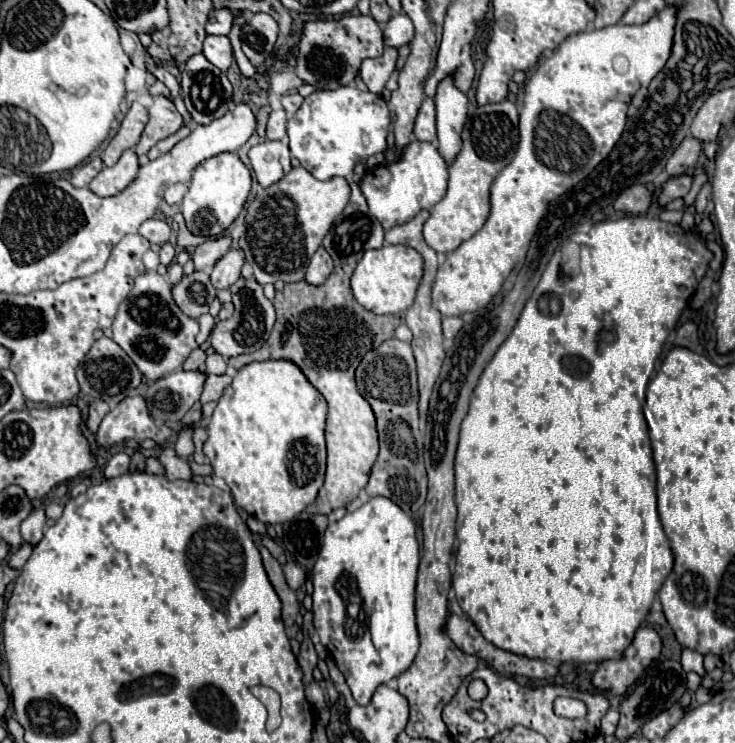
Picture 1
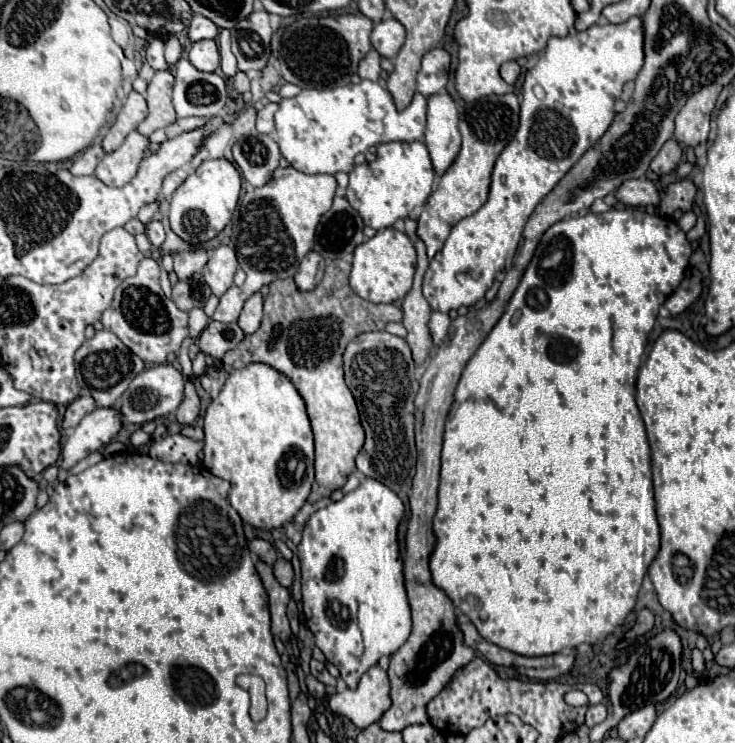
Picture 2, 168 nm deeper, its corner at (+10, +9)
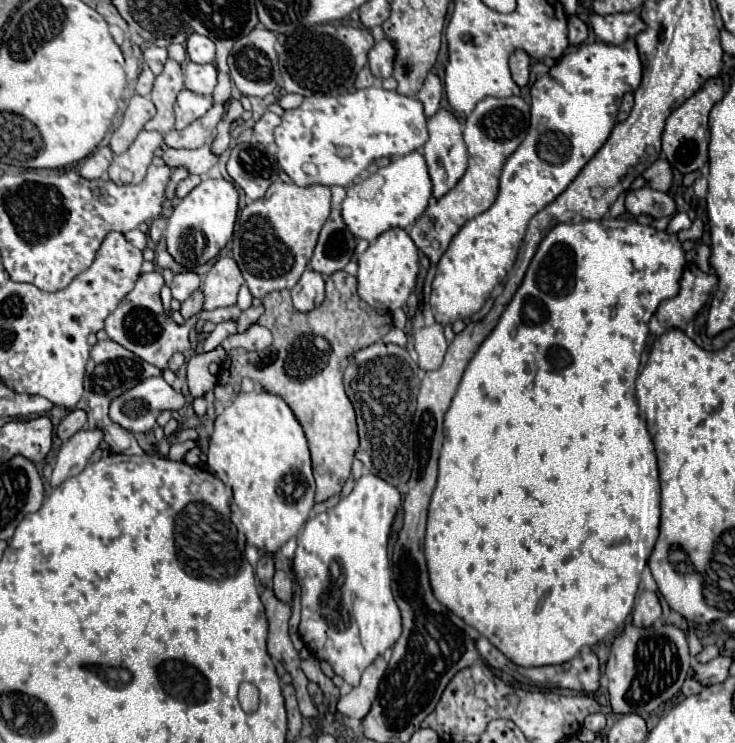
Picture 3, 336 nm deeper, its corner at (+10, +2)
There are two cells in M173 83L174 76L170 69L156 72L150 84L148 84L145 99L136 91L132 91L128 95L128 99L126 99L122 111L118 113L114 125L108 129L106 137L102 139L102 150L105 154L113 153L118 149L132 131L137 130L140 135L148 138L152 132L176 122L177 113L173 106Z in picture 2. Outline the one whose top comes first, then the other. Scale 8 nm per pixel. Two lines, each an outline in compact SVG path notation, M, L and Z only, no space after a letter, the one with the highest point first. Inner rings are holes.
M171 70L156 72L148 84L145 99L148 114L137 126L140 135L148 138L152 132L163 129L177 120L173 106L174 76Z
M132 91L122 107L122 111L118 113L114 125L108 129L106 137L102 139L102 150L105 154L113 153L126 137L137 130L137 126L145 119L148 114L147 101L144 96L136 91Z

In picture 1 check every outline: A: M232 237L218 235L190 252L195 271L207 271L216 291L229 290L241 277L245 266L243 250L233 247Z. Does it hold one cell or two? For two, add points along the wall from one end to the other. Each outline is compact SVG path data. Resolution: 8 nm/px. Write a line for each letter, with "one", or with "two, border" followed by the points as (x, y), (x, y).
A: two, border (233, 247), (220, 259), (209, 272)

